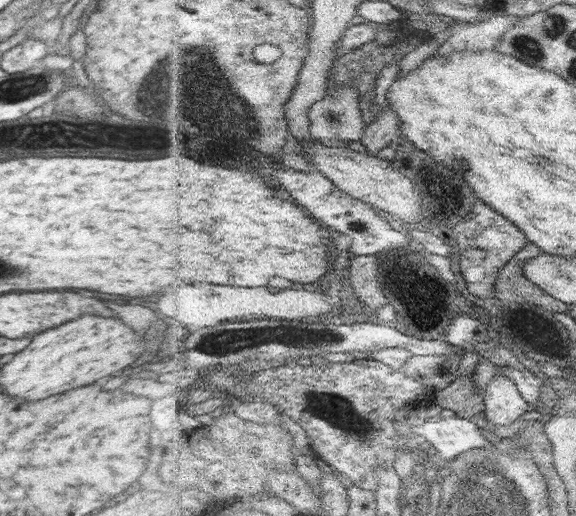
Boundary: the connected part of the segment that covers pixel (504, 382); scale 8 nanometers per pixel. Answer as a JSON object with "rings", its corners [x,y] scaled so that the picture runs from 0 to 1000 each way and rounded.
{"rings":[[[880,727],[851,738],[842,767],[839,806],[861,826],[885,826],[903,808],[924,806],[922,787],[906,767],[898,740]]]}

